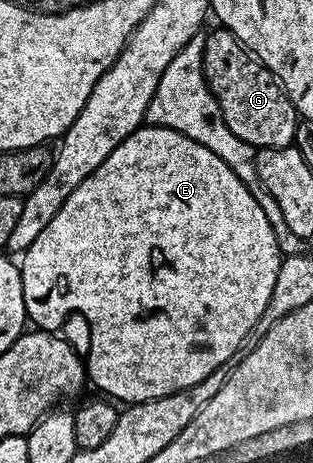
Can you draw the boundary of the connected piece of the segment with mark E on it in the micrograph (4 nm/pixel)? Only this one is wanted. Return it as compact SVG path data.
M143 124L139 126L136 132L129 134L123 142L115 145L114 151L108 156L108 160L104 160L104 164L100 164L100 168L96 168L96 172L88 175L76 188L76 192L72 192L72 196L68 196L68 200L64 200L60 212L56 212L56 216L52 216L48 228L44 228L44 232L40 232L40 236L36 236L36 240L32 240L30 247L21 255L20 269L22 271L22 287L24 288L24 308L27 319L31 323L35 322L38 325L35 327L42 332L61 331L60 328L65 324L66 317L69 314L78 313L90 325L90 351L84 354L84 365L89 381L91 383L94 381L94 386L98 392L122 404L151 402L169 394L178 394L181 390L190 390L194 385L205 380L206 377L212 376L217 369L225 366L232 354L242 346L242 341L254 332L254 326L260 320L260 316L264 316L264 308L268 308L268 300L272 300L272 287L276 284L276 272L280 272L283 257L282 249L276 244L276 236L272 236L272 224L268 224L268 216L264 216L264 211L261 210L260 204L256 204L252 192L248 192L248 188L244 188L240 176L236 176L236 172L232 172L232 168L228 168L228 164L224 164L224 160L220 160L220 156L216 156L216 152L208 152L208 148L204 148L204 144L196 144L196 140L188 140L188 136L184 136L172 128Z

